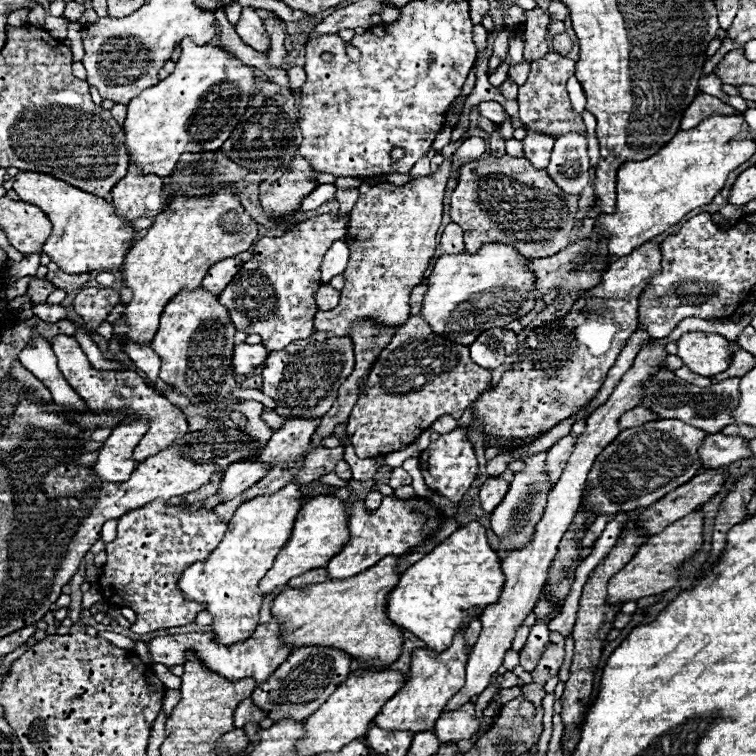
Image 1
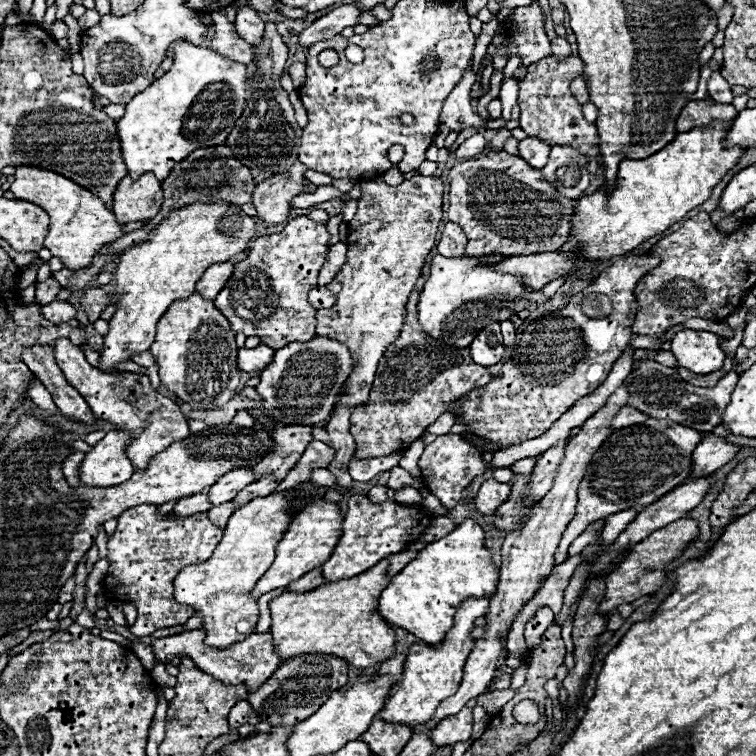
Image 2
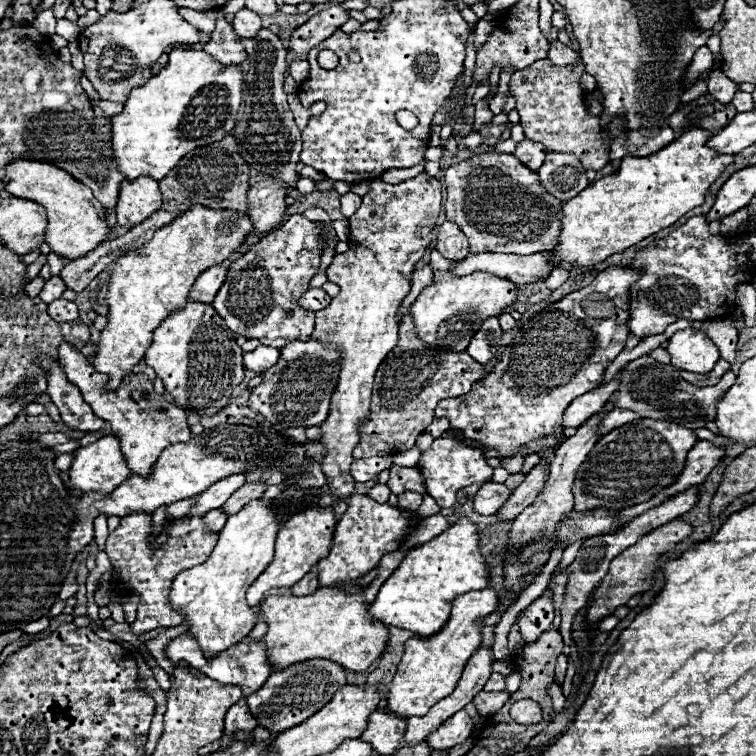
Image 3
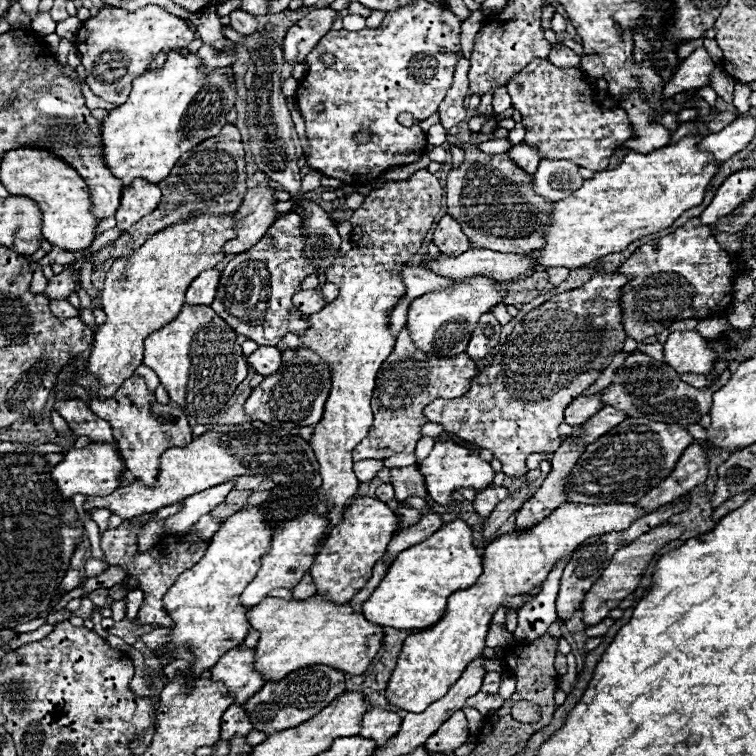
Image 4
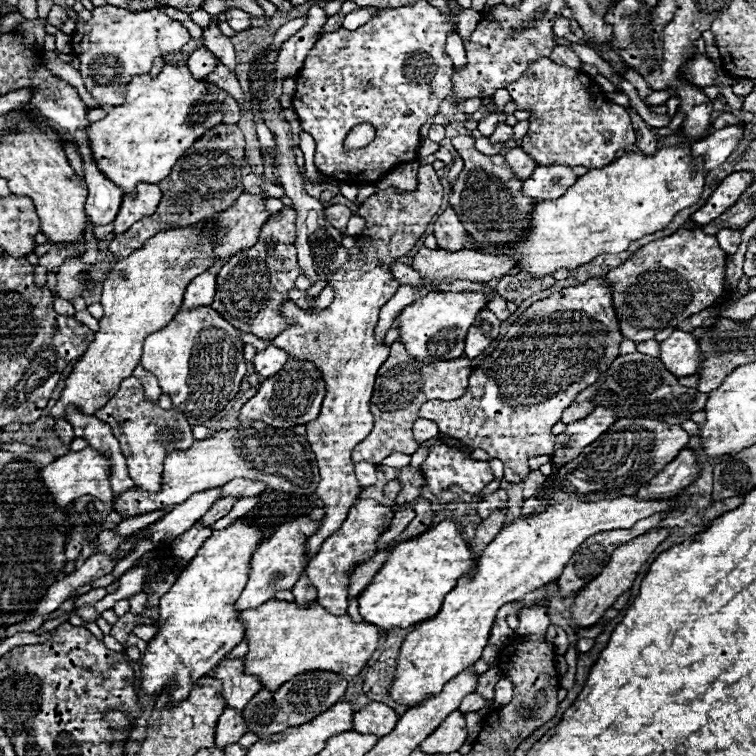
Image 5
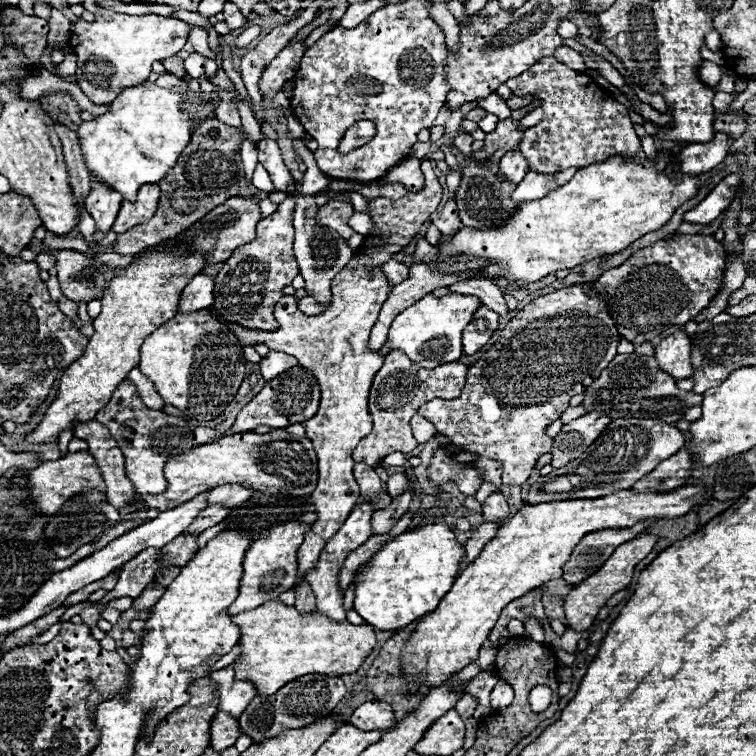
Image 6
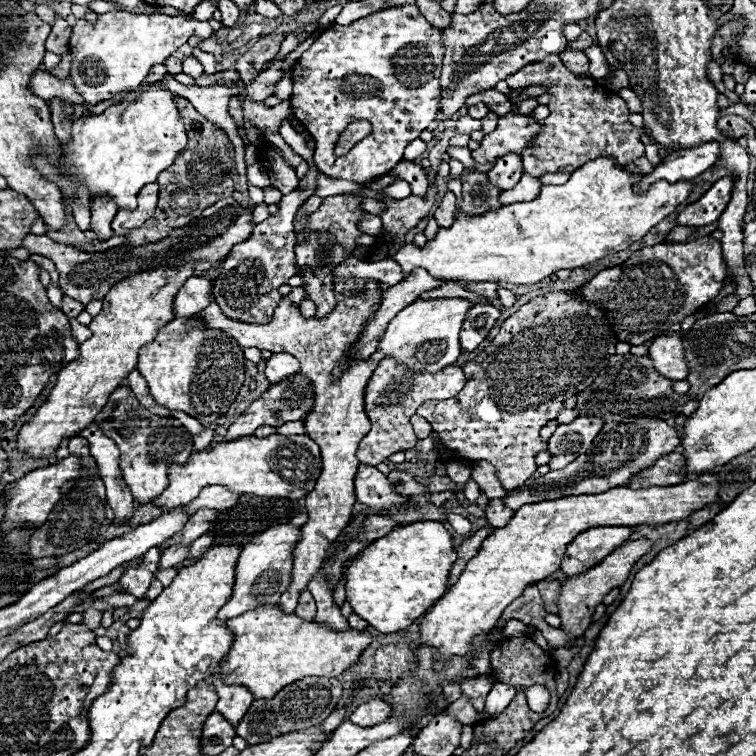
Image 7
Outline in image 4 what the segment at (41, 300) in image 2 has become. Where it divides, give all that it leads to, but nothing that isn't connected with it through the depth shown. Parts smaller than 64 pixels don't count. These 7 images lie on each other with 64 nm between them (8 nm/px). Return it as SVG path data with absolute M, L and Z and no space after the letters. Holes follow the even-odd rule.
M62 270L60 274L52 276L44 294L46 294L50 300L68 298L68 294L74 292L74 288L76 288L76 282L72 280L72 276L74 276L74 272L70 272L70 270Z

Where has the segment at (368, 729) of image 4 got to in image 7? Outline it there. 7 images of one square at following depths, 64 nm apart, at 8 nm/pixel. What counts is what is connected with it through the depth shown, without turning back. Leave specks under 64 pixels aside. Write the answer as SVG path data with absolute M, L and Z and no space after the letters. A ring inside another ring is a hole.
M370 698L368 702L360 704L354 710L354 714L350 716L350 722L370 728L374 724L382 724L382 720L386 720L386 716L390 716L390 704L380 698Z

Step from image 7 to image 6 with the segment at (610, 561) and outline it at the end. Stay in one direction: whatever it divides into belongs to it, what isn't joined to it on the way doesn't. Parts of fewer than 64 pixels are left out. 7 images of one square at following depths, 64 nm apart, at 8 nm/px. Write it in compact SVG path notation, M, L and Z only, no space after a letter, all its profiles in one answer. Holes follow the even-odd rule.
M642 534L640 538L634 538L634 540L630 540L630 542L624 542L624 544L608 558L608 562L606 562L596 574L592 574L592 576L590 576L588 580L584 580L582 584L574 586L572 592L568 594L566 602L564 602L564 612L566 612L568 628L578 630L578 632L588 630L588 628L594 624L594 620L596 620L600 608L606 606L606 602L608 602L616 592L624 590L624 588L632 582L636 564L652 552L652 548L656 546L658 540L660 540L660 536L654 536L654 534Z

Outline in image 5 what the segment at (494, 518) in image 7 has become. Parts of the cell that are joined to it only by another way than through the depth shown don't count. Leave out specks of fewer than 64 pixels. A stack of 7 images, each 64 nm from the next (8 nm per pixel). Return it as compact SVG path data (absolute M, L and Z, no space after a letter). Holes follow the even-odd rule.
M498 488L496 492L482 496L482 498L478 500L478 508L476 508L476 510L478 510L478 514L480 514L482 518L488 518L494 510L500 510L500 508L506 504L506 500L508 500L506 490L504 490L504 488Z

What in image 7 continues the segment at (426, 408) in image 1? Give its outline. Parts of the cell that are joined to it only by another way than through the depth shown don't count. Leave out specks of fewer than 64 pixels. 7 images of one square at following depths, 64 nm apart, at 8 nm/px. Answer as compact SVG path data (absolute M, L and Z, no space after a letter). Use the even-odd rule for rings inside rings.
M394 358L380 360L380 366L374 370L368 388L366 388L366 412L372 422L372 430L362 438L362 444L356 450L356 456L362 464L376 466L388 456L400 450L412 450L416 446L416 436L412 432L410 418L416 414L418 406L428 400L446 400L456 396L466 384L466 376L460 366L446 366L434 374L430 372L410 372L406 364L396 362Z

